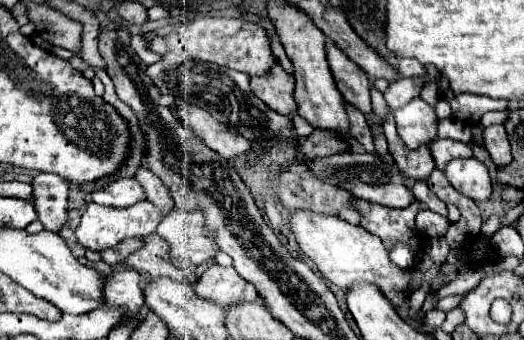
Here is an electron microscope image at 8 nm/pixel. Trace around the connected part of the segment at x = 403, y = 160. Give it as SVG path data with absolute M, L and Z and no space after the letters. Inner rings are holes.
M391 114L383 122L383 130L385 130L387 144L389 144L389 154L393 156L395 164L401 168L401 172L411 180L417 180L417 178L427 180L431 170L435 168L429 146L419 146L415 150L407 150L407 146L403 146L403 140L399 138L399 134L395 130L395 122L393 122Z

